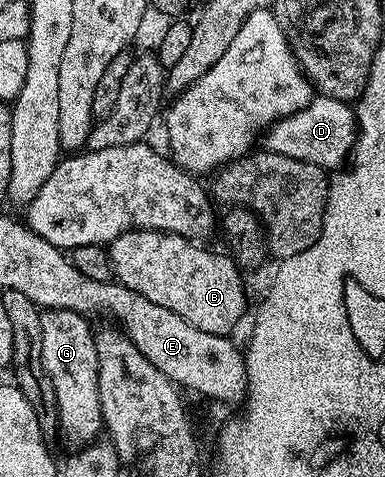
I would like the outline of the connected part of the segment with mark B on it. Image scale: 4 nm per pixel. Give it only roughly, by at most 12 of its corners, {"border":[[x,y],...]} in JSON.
{"border":[[135,229],[123,252],[147,260],[139,296],[203,332],[233,332],[245,314],[243,271],[179,234]]}

